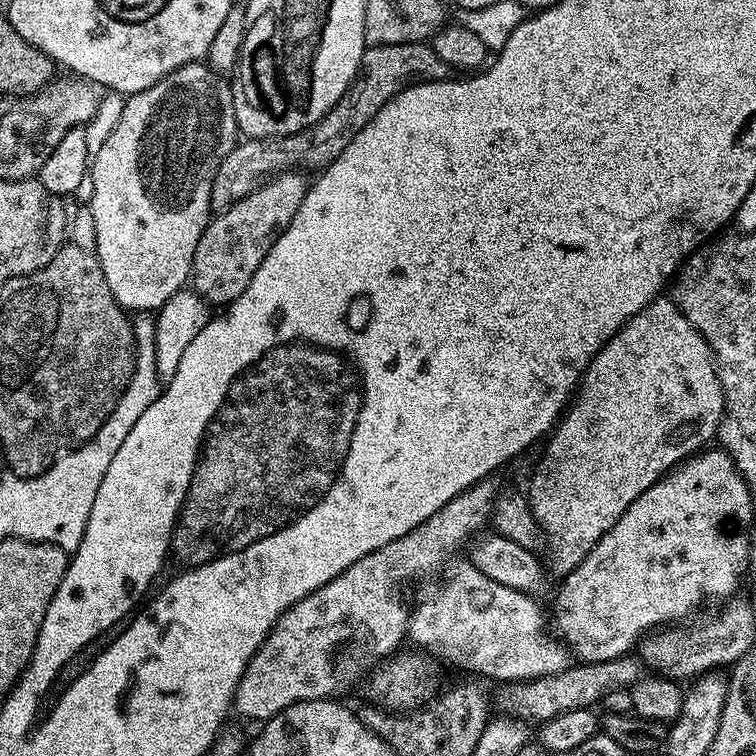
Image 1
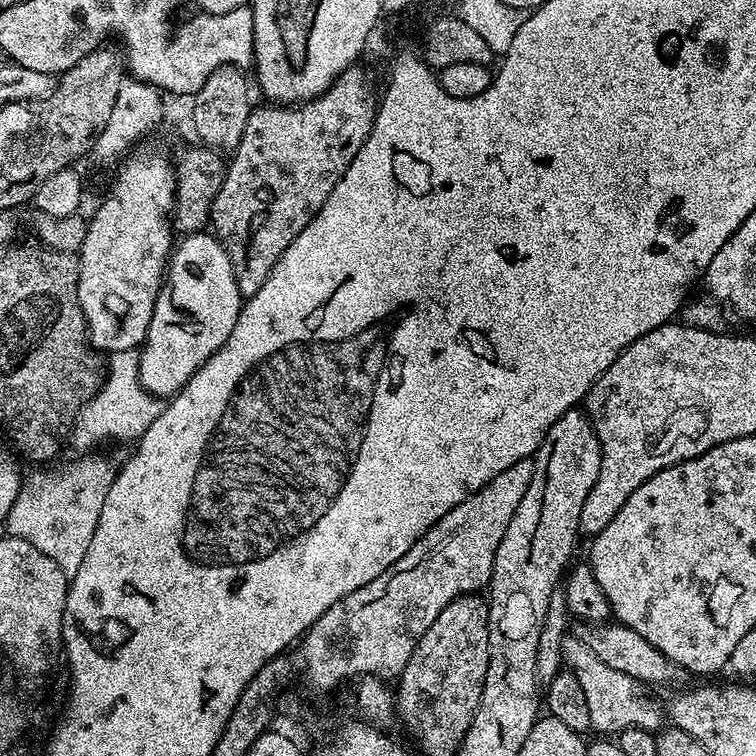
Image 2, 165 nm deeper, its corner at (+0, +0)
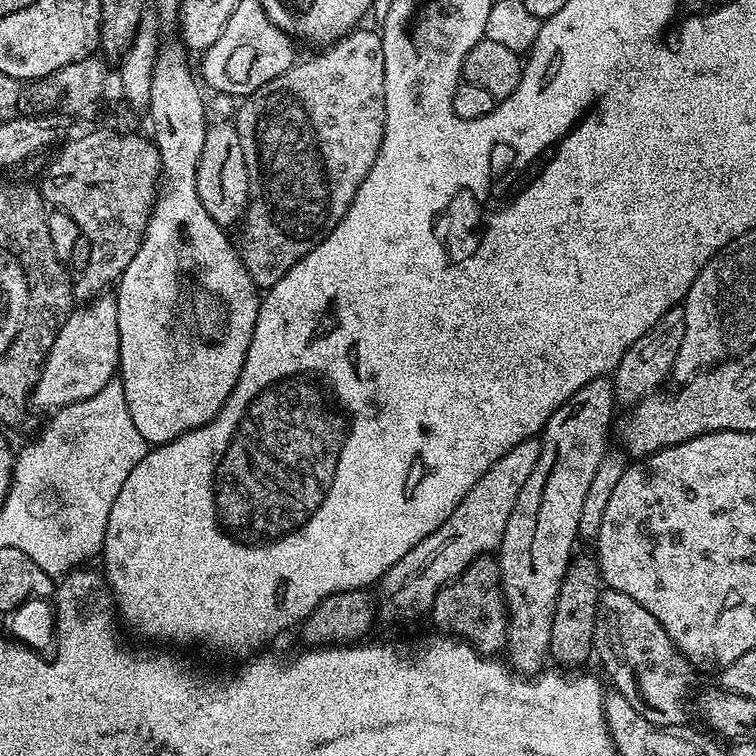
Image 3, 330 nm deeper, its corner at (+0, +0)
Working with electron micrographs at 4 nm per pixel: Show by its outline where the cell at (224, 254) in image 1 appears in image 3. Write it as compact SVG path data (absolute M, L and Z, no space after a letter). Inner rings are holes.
M364 27L341 36L331 46L317 51L317 56L301 59L239 101L234 123L246 158L250 190L248 210L242 221L244 237L240 244L238 240L238 251L257 289L272 288L290 266L332 233L350 202L354 202L358 186L370 174L374 158L378 158L386 126L386 70L380 32Z

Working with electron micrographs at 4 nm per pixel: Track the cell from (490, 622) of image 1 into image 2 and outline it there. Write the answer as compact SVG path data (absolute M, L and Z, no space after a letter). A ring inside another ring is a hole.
M575 634L565 636L562 642L562 654L566 668L577 676L581 689L585 692L586 705L589 706L592 727L600 734L619 734L632 725L645 728L655 733L665 723L665 713L648 696L643 696L635 680L632 680L622 670L613 670L606 666L586 642L582 642ZM640 691L640 692L639 692ZM661 712L661 713L660 713ZM661 723L661 724L660 724ZM660 724L660 725L659 725Z

